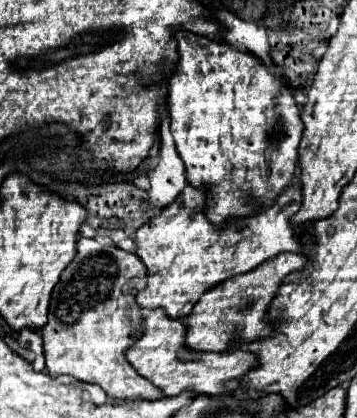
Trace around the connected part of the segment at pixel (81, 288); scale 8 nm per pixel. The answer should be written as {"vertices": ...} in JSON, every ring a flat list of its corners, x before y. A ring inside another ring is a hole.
{"vertices":[[82,236,78,240,78,254,66,266,66,270,60,276,60,282,52,290,48,322,42,328,44,358,50,376,70,374,82,382,98,384,106,392,106,396,118,400,130,400,130,398,158,400,164,396,160,388,156,388,148,378,140,376,126,360,126,350,142,336,144,320,142,320,142,308,136,304,136,294,146,286,146,276,148,276,146,266,142,264,142,260,138,260,138,256,124,252,116,246,100,246,94,238],[132,278,138,278,138,282,130,284]]}

